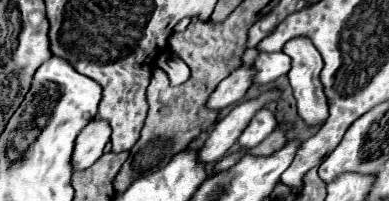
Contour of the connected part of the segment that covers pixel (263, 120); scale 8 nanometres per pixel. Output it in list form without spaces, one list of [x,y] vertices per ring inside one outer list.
[[[266,108],[258,110],[254,114],[254,118],[250,120],[250,124],[246,126],[246,130],[240,134],[238,144],[242,148],[252,148],[252,146],[260,144],[276,128],[276,124],[278,122],[276,122],[276,118],[274,118],[274,114],[270,110],[266,110]]]

